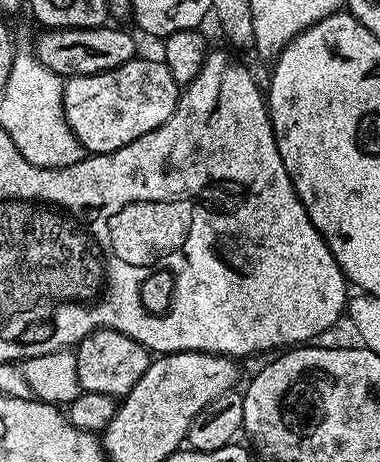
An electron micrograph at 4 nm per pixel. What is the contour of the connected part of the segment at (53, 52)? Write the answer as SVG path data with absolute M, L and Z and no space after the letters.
M106 25L103 27L54 27L42 30L37 39L35 54L37 60L47 69L62 77L75 75L94 75L107 73L111 69L119 69L119 65L127 65L127 61L138 58L137 43L133 40L132 30L124 31L124 26Z

